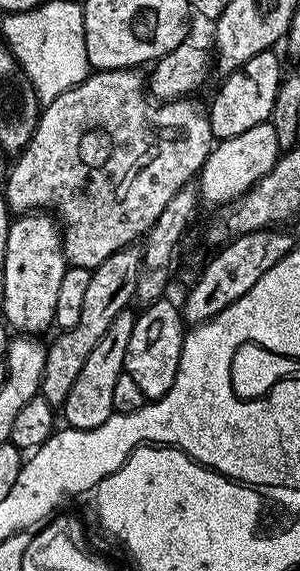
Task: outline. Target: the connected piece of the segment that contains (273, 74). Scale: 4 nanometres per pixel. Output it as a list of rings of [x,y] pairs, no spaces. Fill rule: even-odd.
[[[268,51],[261,55],[253,55],[253,59],[245,62],[240,69],[235,69],[222,78],[223,86],[216,91],[215,98],[211,101],[211,109],[209,105],[207,113],[212,138],[219,141],[233,139],[249,131],[249,127],[257,127],[270,122],[281,80],[277,54],[278,52]]]

